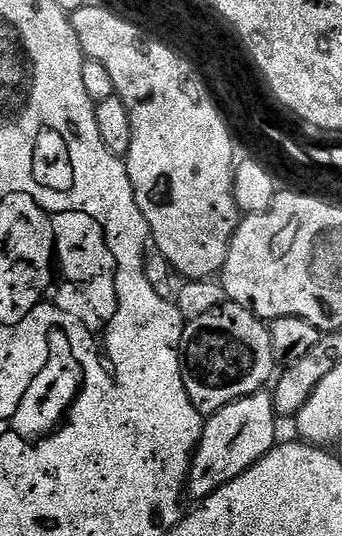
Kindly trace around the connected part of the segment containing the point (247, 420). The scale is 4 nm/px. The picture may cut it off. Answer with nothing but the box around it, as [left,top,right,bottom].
[188,390,279,502]

